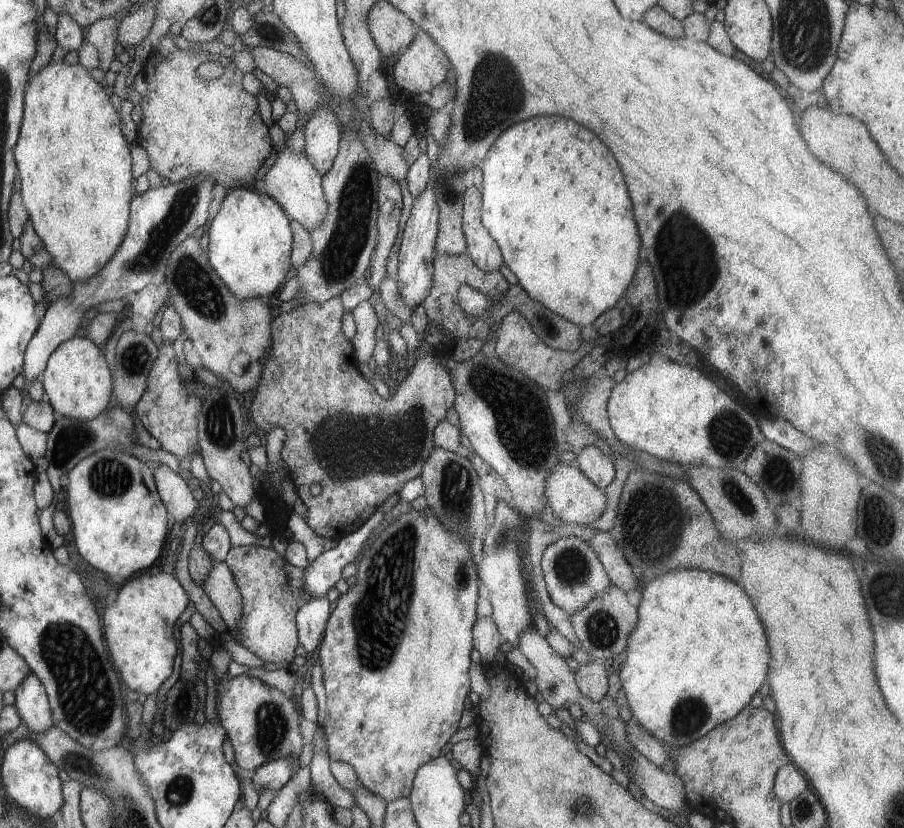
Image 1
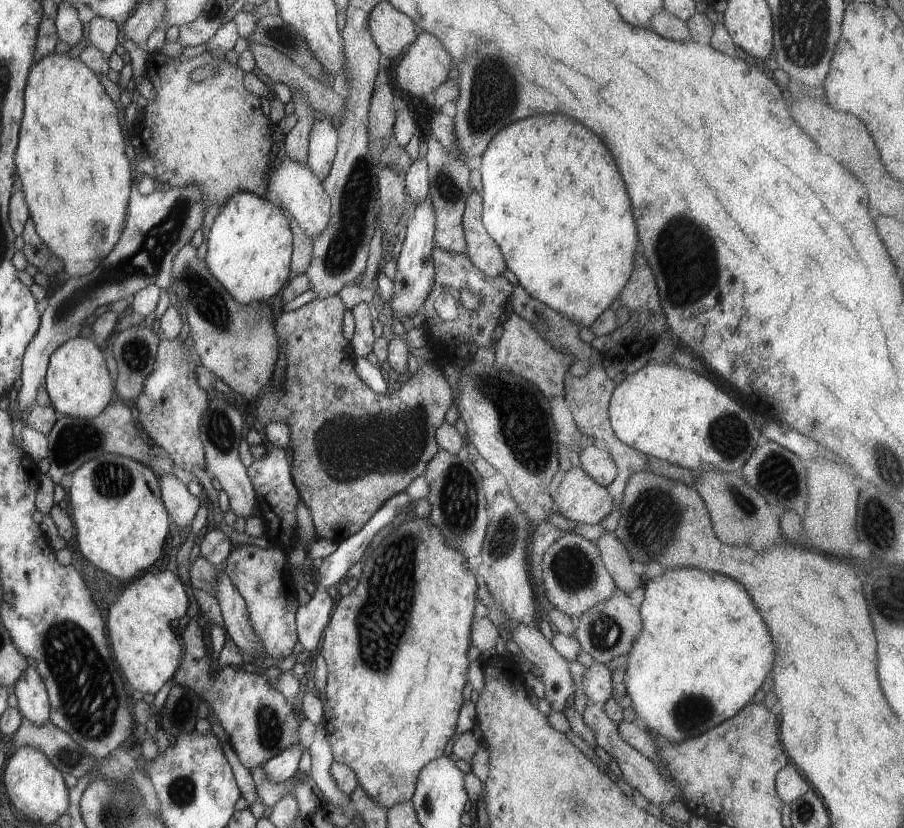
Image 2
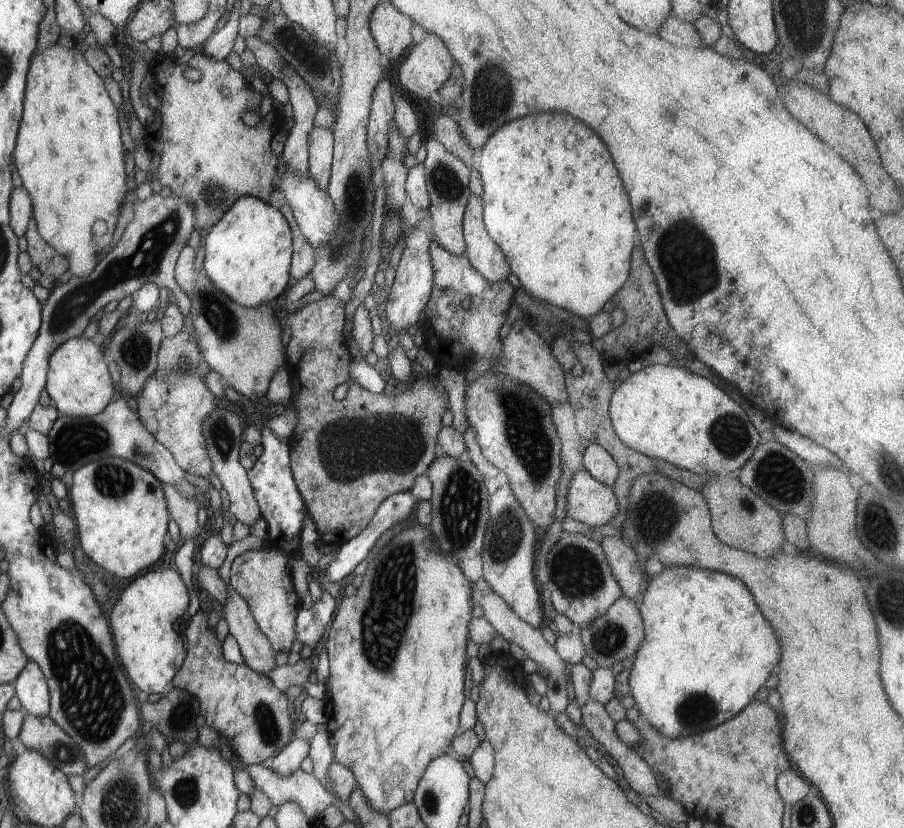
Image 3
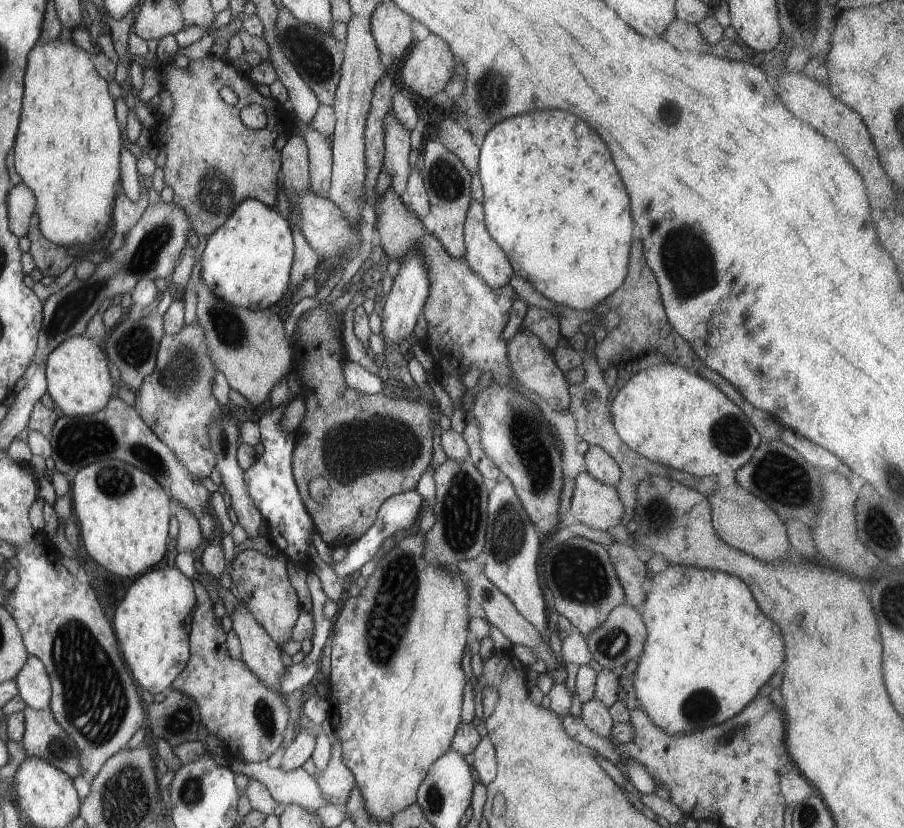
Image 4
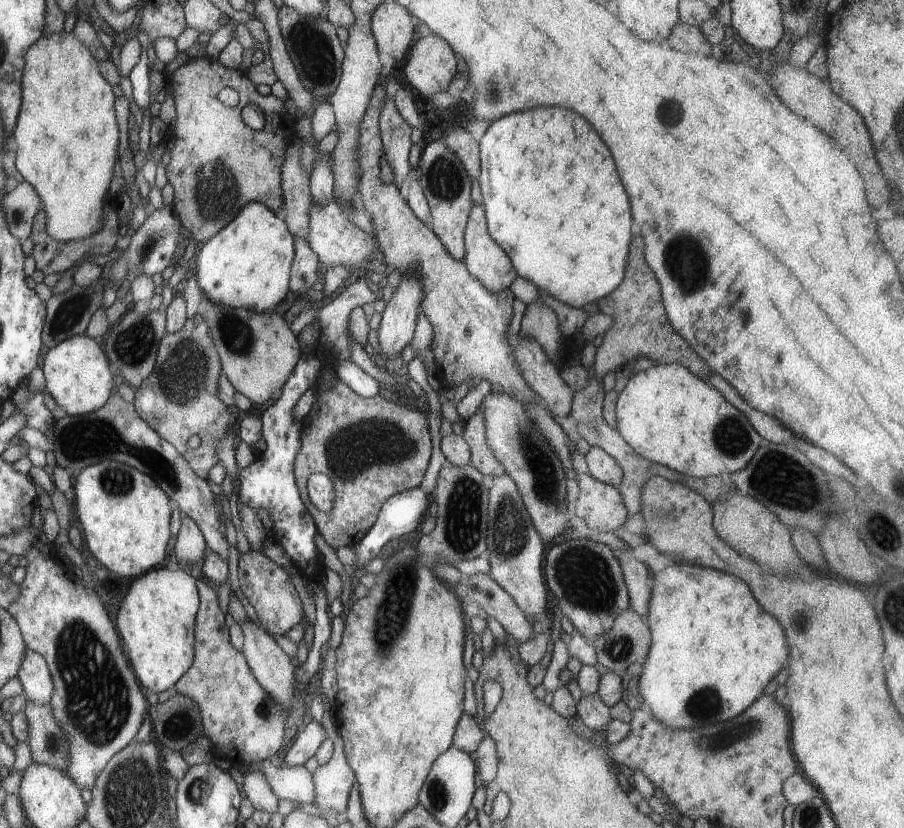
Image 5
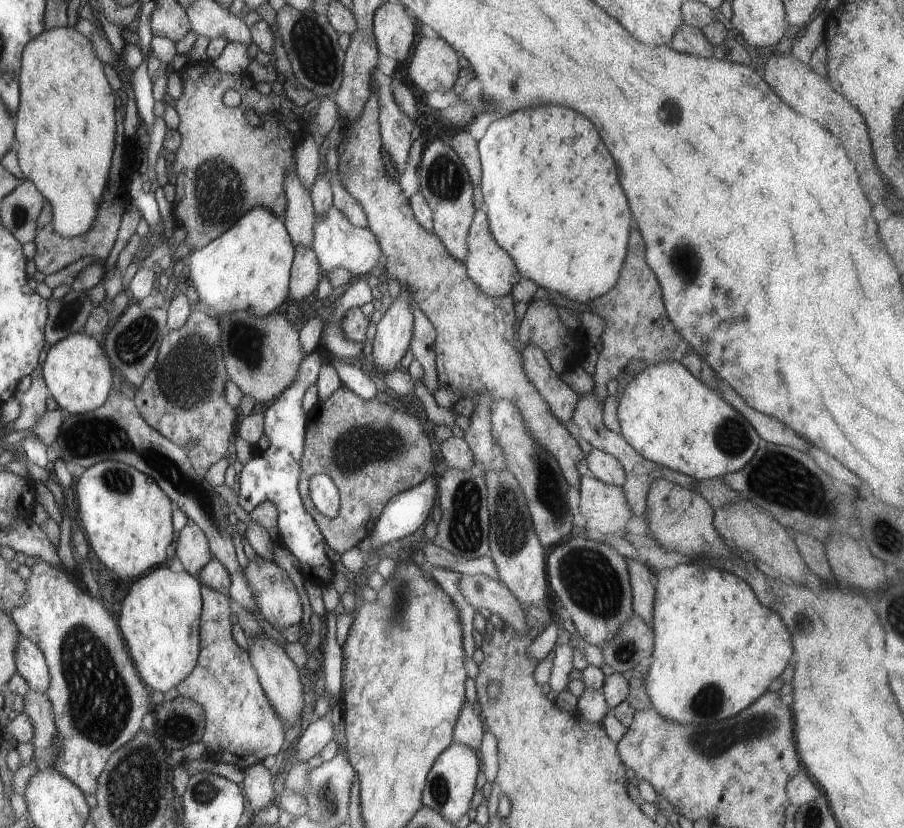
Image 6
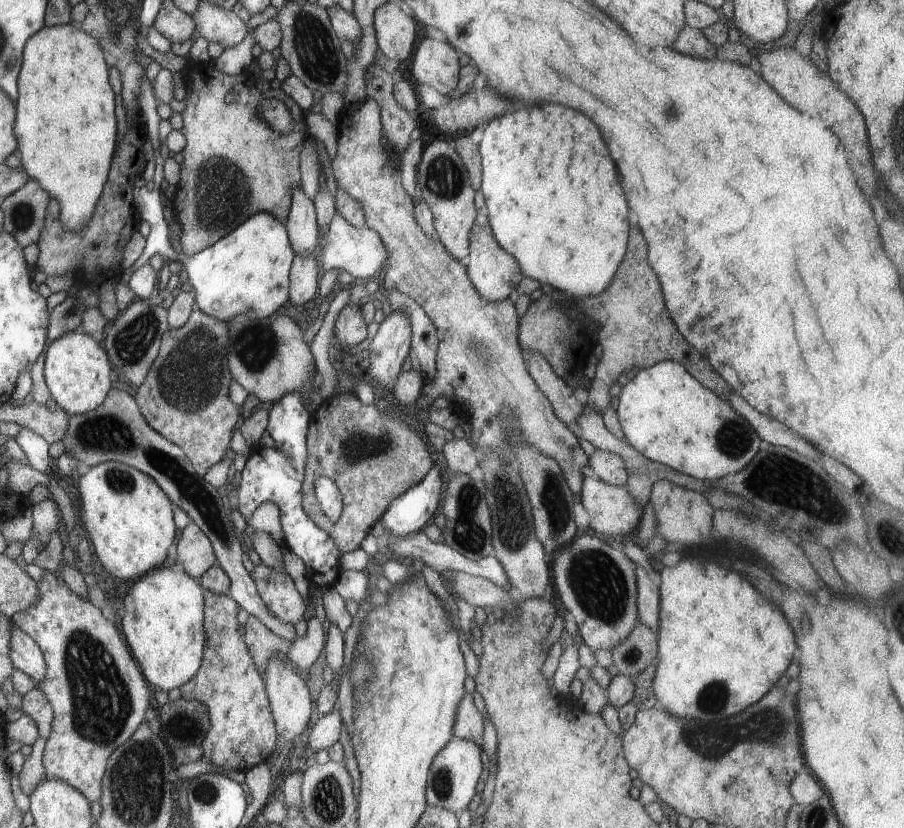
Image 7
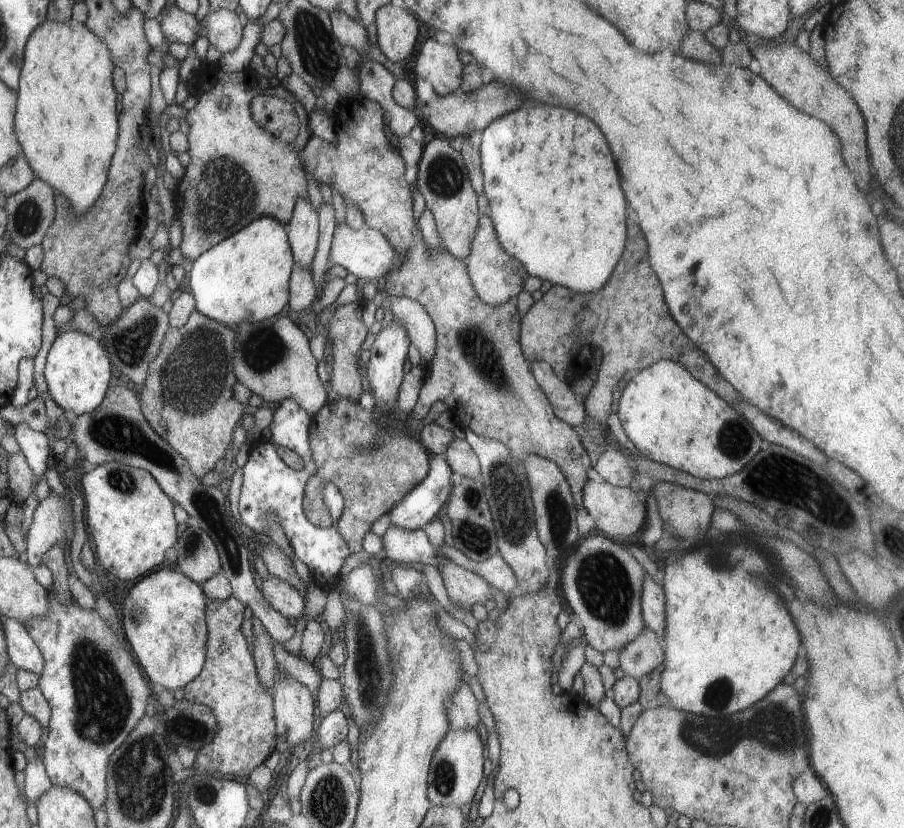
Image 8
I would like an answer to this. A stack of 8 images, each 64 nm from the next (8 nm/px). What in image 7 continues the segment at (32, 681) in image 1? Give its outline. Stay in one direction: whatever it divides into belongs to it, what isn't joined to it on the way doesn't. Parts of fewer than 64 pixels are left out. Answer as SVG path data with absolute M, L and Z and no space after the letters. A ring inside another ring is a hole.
M11 626L11 637L9 638L9 658L12 660L13 668L21 670L33 678L36 685L43 680L45 676L45 661L39 645L19 630L17 626Z

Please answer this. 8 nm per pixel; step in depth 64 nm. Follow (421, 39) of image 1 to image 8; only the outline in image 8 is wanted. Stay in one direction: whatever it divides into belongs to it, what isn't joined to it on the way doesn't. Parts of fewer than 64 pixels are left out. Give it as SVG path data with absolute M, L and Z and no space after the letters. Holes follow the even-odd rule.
M433 37L427 38L417 50L415 64L413 64L413 74L416 78L423 78L431 83L434 91L443 96L449 92L455 92L462 87L462 64L457 56L458 50L452 45L438 43Z

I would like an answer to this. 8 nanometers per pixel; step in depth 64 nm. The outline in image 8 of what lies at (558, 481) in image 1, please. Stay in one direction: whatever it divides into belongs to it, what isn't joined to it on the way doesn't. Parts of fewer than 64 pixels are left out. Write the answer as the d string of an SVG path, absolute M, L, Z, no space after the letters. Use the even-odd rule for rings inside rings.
M589 479L583 486L582 506L589 516L594 519L594 528L599 529L607 537L621 535L621 538L626 539L643 527L645 522L646 504L639 500L636 492L631 487L617 487L605 481L595 482Z

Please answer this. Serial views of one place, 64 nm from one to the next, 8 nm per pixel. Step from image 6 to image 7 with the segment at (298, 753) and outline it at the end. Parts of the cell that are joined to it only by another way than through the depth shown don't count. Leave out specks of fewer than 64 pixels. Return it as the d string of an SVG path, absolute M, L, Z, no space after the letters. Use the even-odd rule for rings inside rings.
M336 707L328 713L320 715L317 722L311 726L311 730L308 729L306 750L316 752L335 744L339 739L342 723Z

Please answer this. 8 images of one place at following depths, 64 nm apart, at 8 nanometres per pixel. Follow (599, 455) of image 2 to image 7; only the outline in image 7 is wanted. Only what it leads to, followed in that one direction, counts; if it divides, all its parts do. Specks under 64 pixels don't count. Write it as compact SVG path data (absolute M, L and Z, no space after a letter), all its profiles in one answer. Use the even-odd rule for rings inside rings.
M595 449L593 454L588 456L587 464L603 482L616 487L626 485L627 472L625 464L617 454Z

